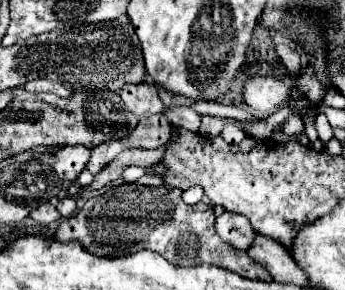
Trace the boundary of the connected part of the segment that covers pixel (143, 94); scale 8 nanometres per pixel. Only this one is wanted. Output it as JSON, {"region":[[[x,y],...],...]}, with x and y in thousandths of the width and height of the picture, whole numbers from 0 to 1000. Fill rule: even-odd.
{"region":[[[435,283],[359,290],[348,303],[348,331],[354,331],[365,372],[400,407],[429,407],[429,400],[464,393],[475,379],[470,345],[458,338],[458,310]]]}

